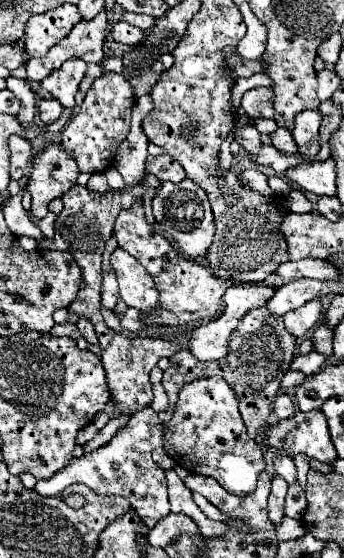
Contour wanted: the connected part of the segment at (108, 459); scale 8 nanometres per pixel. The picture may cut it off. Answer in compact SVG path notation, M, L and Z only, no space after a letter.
M147 406L141 412L133 414L129 418L127 426L123 426L109 444L105 444L99 450L89 452L81 458L73 458L73 462L69 462L69 466L59 470L53 478L37 482L35 492L43 494L43 496L57 496L67 486L71 486L75 482L83 482L97 494L103 494L103 496L117 494L117 496L127 498L131 502L131 508L137 512L137 516L143 518L141 522L147 528L153 528L163 516L169 514L169 506L171 506L169 498L167 498L165 472L151 458L153 448L163 446L163 434L165 434L163 422L157 420L153 408Z

